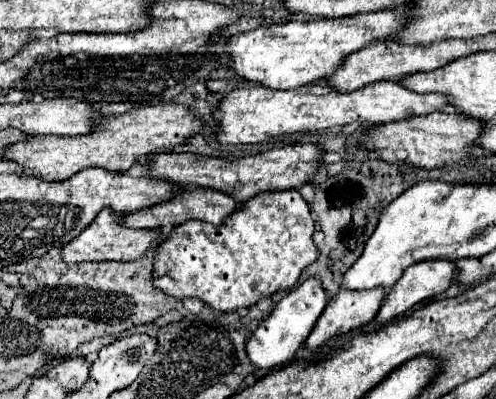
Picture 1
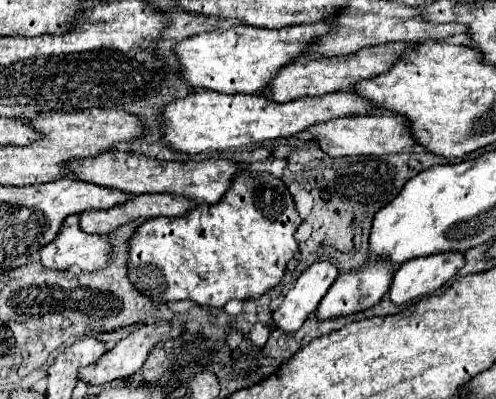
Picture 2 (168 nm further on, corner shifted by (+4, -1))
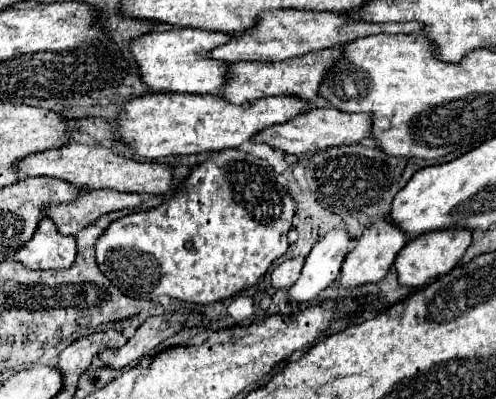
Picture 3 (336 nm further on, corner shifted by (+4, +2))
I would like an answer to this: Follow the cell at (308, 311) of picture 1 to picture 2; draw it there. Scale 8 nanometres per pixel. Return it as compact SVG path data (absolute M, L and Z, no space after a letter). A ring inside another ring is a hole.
M330 260L310 264L296 284L286 292L280 306L274 310L274 322L286 334L296 332L310 312L318 308L318 302L328 292L338 276L338 268Z

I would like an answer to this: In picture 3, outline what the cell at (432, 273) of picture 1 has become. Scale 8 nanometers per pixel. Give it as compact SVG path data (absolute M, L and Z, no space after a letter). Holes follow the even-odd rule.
M442 231L438 235L422 235L422 239L418 239L418 243L408 241L394 261L394 267L398 273L398 283L402 287L420 289L420 287L432 283L434 279L438 279L440 275L450 273L464 257L464 253L470 245L470 237L472 237L470 231Z

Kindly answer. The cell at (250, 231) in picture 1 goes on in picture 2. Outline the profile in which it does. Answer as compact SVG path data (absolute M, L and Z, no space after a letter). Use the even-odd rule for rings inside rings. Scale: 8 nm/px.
M240 164L240 172L220 202L198 204L180 218L150 218L134 230L128 242L128 278L138 292L154 298L154 302L192 300L200 306L222 308L234 298L256 298L282 282L288 260L298 252L294 232L300 224L302 218L294 210L286 184L268 172Z

